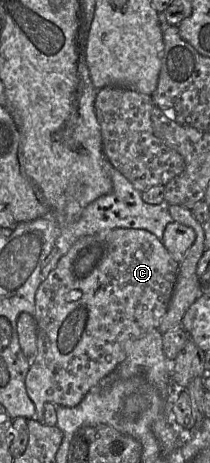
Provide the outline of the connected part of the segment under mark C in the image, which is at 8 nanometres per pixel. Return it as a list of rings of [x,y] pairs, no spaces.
[[[114,228],[80,238],[69,251],[61,257],[56,267],[40,284],[35,295],[35,320],[37,323],[37,352],[31,361],[26,375],[25,386],[27,394],[35,404],[35,419],[43,422],[46,403],[56,406],[73,407],[78,405],[83,397],[96,386],[103,378],[112,373],[125,359],[125,346],[152,329],[158,329],[163,316],[166,314],[178,276],[179,264],[173,259],[163,242],[153,233],[143,229]]]

